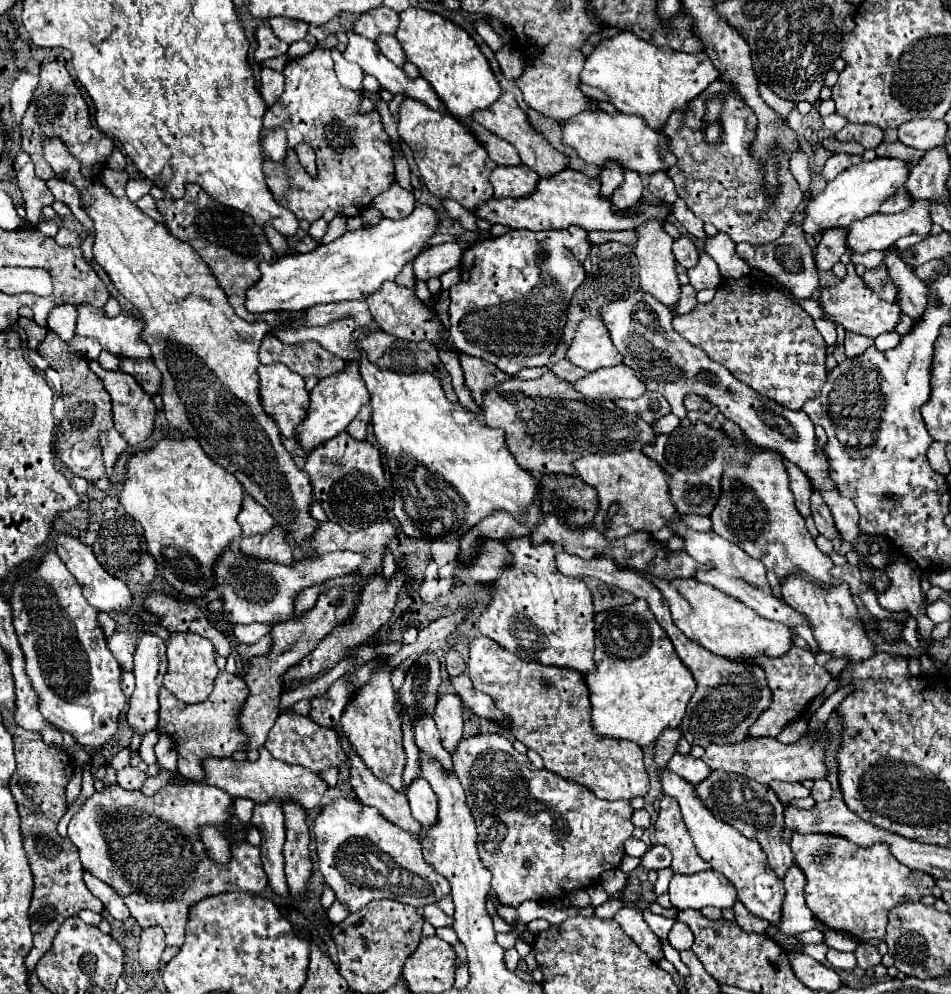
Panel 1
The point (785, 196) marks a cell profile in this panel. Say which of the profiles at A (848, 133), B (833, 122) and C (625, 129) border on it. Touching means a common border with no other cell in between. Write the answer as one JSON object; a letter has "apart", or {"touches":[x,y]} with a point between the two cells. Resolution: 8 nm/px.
{"A":"apart","B":"apart","C":{"touches":[670,151]}}

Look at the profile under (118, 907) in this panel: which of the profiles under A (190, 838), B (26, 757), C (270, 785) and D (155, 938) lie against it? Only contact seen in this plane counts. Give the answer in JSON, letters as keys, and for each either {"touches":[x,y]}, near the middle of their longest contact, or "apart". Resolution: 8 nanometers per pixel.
{"A":{"touches":[113,889]},"B":{"touches":[92,892]},"C":"apart","D":"apart"}

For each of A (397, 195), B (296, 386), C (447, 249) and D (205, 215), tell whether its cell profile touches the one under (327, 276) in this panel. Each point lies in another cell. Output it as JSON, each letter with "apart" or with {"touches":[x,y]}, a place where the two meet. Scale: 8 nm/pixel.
{"A":{"touches":[403,216]},"B":"apart","C":{"touches":[420,253]},"D":{"touches":[254,283]}}

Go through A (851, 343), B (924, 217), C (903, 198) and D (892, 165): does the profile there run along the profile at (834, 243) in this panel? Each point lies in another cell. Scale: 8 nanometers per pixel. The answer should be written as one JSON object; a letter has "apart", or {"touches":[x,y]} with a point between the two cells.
{"A":"apart","B":{"touches":[847,238]},"C":"apart","D":{"touches":[835,227]}}

